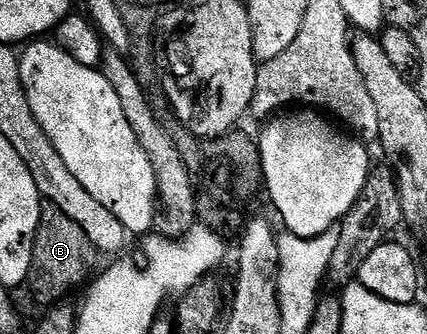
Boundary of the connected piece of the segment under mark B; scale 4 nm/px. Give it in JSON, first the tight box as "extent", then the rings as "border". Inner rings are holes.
{"extent":[27,206,99,306],"border":[[[52,206],[42,207],[39,226],[33,239],[33,257],[27,288],[30,288],[45,303],[45,306],[56,305],[64,301],[61,299],[68,292],[75,291],[81,283],[84,285],[94,275],[93,263],[97,259],[99,259],[98,250],[91,242],[91,238],[83,234],[79,222],[67,218],[63,210]]]}

